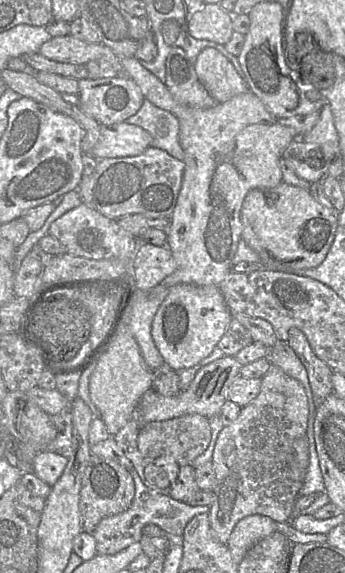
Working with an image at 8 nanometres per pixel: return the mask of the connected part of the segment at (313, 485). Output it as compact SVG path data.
M308 404L308 408L309 414L306 437L308 439L309 445L309 465L306 476L302 483L302 487L299 490L298 497L325 492L324 479L320 470L319 459L314 439L314 412L316 407L314 406L314 404Z

